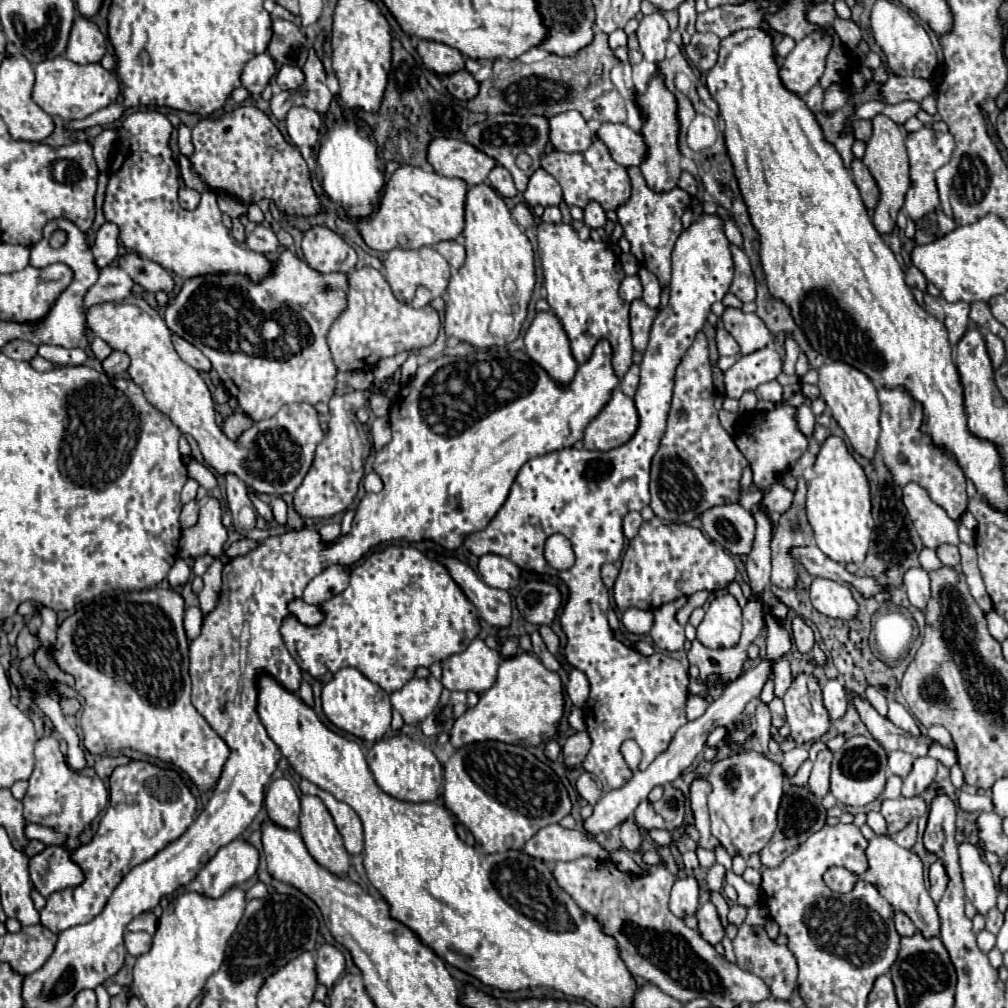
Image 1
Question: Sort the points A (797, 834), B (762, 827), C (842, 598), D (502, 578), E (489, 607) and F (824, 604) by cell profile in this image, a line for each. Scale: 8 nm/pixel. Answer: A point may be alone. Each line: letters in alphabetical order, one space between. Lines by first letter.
A
B
C F
D
E

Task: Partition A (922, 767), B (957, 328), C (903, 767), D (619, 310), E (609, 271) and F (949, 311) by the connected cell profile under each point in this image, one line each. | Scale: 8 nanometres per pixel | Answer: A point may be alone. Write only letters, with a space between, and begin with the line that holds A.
A
B F
C
D E

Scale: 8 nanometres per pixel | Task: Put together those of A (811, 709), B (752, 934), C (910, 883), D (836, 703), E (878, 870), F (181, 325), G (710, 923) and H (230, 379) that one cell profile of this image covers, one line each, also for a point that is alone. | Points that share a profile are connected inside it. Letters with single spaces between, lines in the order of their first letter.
A
B
C E
D
F H
G

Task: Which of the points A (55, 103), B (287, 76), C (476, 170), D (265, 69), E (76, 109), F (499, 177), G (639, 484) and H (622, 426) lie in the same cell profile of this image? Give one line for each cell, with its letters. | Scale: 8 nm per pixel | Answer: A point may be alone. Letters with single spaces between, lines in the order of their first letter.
A E
B
C
D
F
G
H

